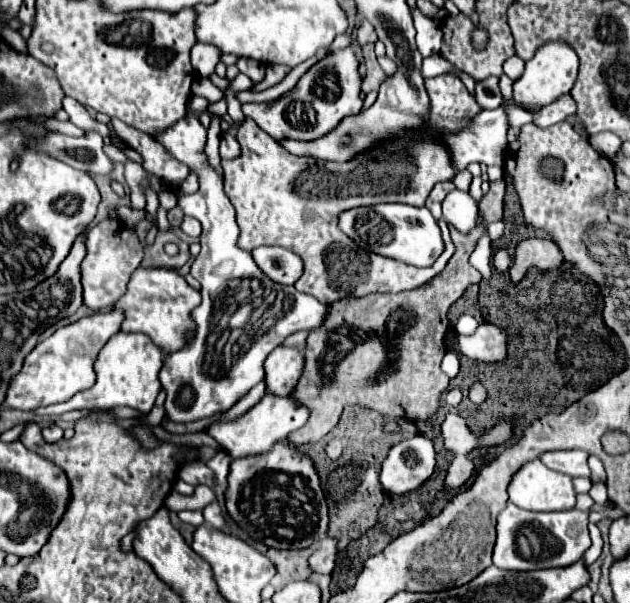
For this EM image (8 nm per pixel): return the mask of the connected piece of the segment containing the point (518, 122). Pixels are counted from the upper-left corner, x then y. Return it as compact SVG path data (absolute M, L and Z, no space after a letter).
M512 108L510 112L508 112L508 118L512 118L510 120L510 126L524 126L524 124L530 124L530 122L534 122L534 118L532 118L532 114L528 114L528 112L522 112L520 108Z

